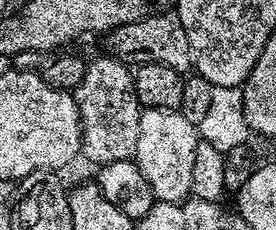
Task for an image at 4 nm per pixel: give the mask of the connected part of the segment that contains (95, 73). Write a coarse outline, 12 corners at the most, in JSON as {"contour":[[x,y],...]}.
{"contour":[[109,54],[73,89],[81,159],[133,161],[143,107]]}

